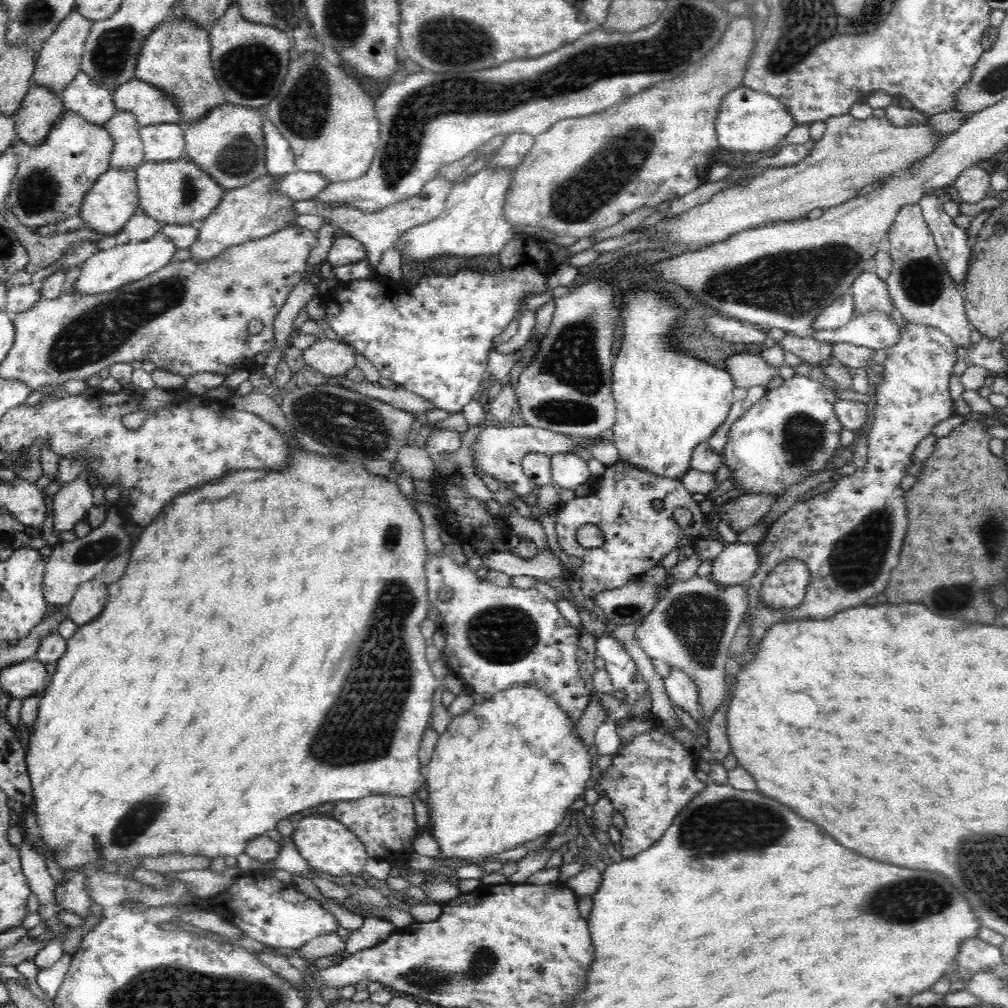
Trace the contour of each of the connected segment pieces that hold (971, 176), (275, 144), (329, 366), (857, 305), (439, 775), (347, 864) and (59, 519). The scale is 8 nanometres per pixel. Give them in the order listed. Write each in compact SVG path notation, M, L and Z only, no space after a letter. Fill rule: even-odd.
M977 164L965 168L953 182L962 202L976 203L986 198L991 188L991 175Z
M263 118L262 130L266 143L265 165L267 171L282 176L296 171L293 150L278 127L270 120Z
M322 338L307 349L302 356L305 364L326 376L348 372L356 366L353 346L346 342Z
M874 270L863 272L853 282L848 292L854 299L853 315L863 315L874 309L888 315L894 306L886 281L880 279Z
M522 681L515 685L508 686L507 689L495 692L490 700L484 704L474 704L470 709L460 715L452 716L451 722L434 748L431 761L424 766L426 769L426 779L428 779L428 814L433 838L440 846L440 854L434 859L444 860L447 858L461 858L465 861L476 864L482 864L484 861L505 850L516 848L530 839L536 839L539 836L552 834L557 826L570 812L570 806L578 796L584 794L586 782L590 780L592 774L592 758L586 746L578 740L576 736L576 724L568 718L566 710L558 706L552 695L549 695L546 689L540 689L540 686L532 685L532 682Z
M312 814L296 822L293 828L295 831L290 836L290 839L296 845L300 856L307 860L314 870L336 876L357 875L358 872L364 870L364 865L369 857L365 846L341 822L332 817Z
M74 480L61 486L53 498L53 532L58 535L60 532L73 530L92 507L92 487L86 481Z

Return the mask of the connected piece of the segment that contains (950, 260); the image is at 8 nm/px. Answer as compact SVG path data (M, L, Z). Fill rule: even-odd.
M928 190L920 198L924 221L935 236L938 254L946 272L954 282L964 280L969 267L974 238L968 238L967 229L961 230L943 209L945 197L941 191Z

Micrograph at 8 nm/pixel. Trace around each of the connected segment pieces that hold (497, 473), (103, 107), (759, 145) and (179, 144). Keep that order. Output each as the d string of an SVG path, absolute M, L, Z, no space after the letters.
M494 427L482 428L483 430L477 435L476 444L474 445L474 473L478 476L481 472L492 475L497 481L504 482L518 496L528 496L535 494L537 487L528 480L525 472L521 468L521 460L526 454L541 453L552 457L554 454L575 454L577 446L589 448L593 438L571 438L564 434L554 433L543 429L534 429L534 427Z
M81 70L78 73L60 95L64 113L77 114L92 125L106 126L117 112L112 100L114 92L97 86Z
M747 87L732 90L720 104L718 118L716 118L716 135L720 137L720 146L730 151L764 152L776 147L794 126L793 118L787 108L773 98L771 94L764 94Z
M181 124L142 126L139 135L148 162L176 161L184 157L185 139Z

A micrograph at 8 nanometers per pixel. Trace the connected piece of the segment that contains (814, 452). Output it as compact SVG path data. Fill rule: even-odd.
M797 374L784 379L781 386L768 390L756 404L746 410L742 418L730 426L728 442L720 454L731 472L730 478L736 481L734 488L745 489L743 495L770 494L778 498L806 476L824 470L830 464L829 459L841 448L840 437L844 427L834 412L834 402L837 400L833 388Z

